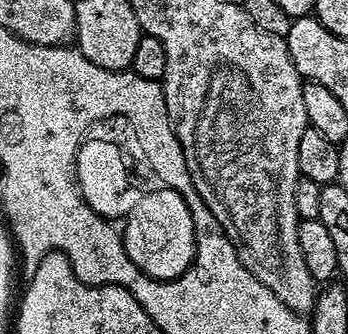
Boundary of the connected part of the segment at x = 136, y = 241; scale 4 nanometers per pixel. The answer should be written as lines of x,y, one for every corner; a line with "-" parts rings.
129,185
121,200
125,252
138,269
154,280
175,280
194,260
195,228
191,211
183,196
173,188
157,186
154,190
144,190
135,186

